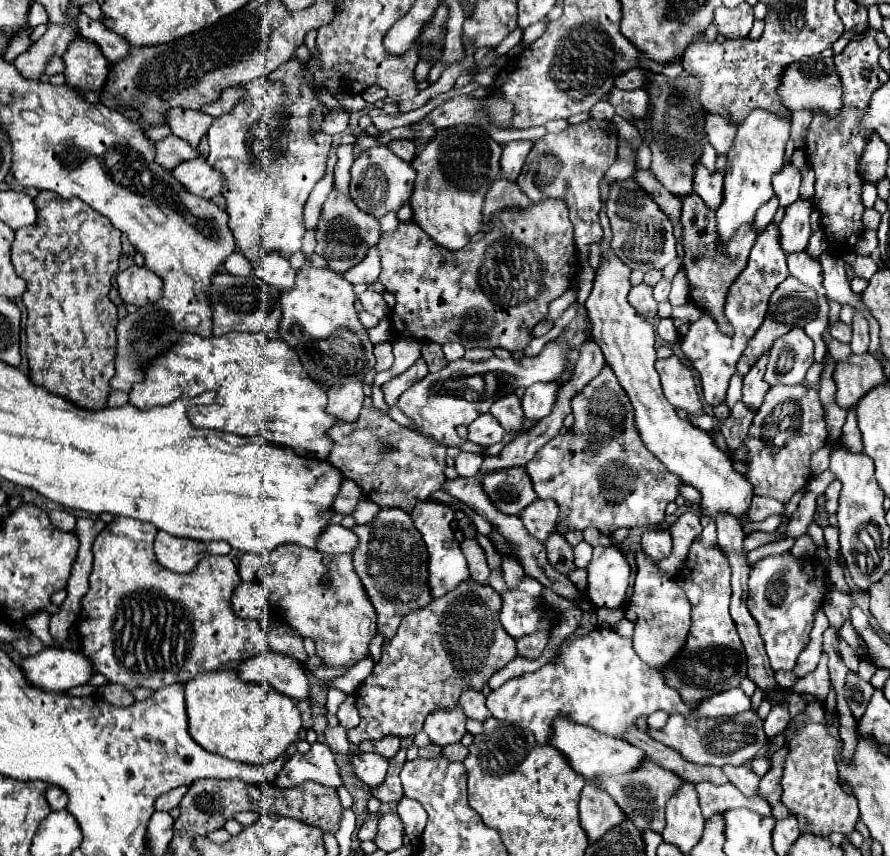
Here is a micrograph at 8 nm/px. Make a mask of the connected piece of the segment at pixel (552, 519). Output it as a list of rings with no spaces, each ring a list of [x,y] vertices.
[[[537,498],[535,504],[527,506],[519,518],[523,520],[527,532],[537,538],[539,542],[545,542],[549,534],[557,530],[557,520],[559,520],[559,504],[555,500],[541,500]]]

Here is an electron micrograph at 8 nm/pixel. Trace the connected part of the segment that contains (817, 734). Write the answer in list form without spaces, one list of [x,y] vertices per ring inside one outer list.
[[[803,722],[793,738],[787,738],[789,754],[783,770],[783,796],[781,802],[797,816],[807,820],[809,832],[817,836],[829,836],[831,832],[851,834],[859,820],[859,808],[855,796],[849,796],[837,778],[835,766],[835,740],[827,736],[823,724]]]

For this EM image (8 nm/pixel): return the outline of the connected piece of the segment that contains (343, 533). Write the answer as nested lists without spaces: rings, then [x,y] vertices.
[[[331,524],[327,532],[323,532],[323,544],[319,542],[319,552],[323,554],[351,554],[357,546],[357,534],[353,530],[343,528],[341,524]]]

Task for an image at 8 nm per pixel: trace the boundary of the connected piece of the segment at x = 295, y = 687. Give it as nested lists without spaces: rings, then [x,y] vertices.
[[[267,652],[239,664],[237,670],[241,680],[263,682],[297,702],[305,702],[311,696],[309,672],[295,658],[277,652]]]

